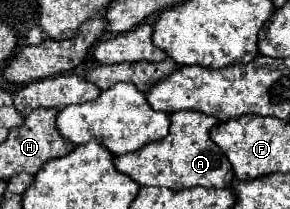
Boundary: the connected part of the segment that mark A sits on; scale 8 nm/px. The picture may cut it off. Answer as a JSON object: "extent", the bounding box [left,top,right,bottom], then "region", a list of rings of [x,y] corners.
{"extent":[115,112,235,190],"region":[[[175,112],[171,114],[171,128],[167,138],[151,142],[137,152],[117,156],[115,168],[137,180],[141,186],[167,186],[171,190],[193,186],[227,188],[235,178],[231,162],[209,138],[211,128],[217,124],[219,120],[213,116],[203,116],[203,112]]]}

